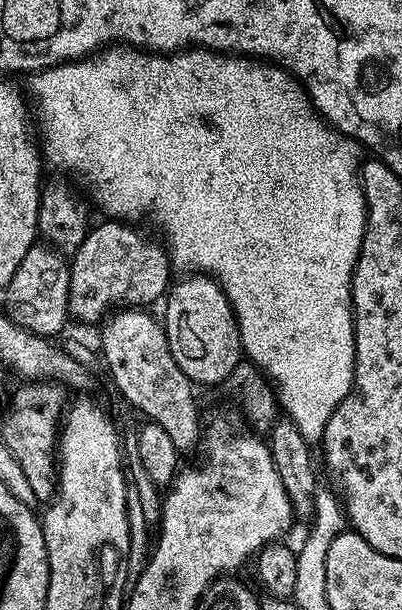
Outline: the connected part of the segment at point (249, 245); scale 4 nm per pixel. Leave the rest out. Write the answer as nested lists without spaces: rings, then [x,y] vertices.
[[[105,46],[83,60],[69,60],[56,64],[53,68],[44,68],[29,80],[32,81],[29,82],[27,91],[30,96],[32,91],[34,120],[38,128],[40,123],[41,132],[39,128],[38,136],[42,141],[43,159],[47,163],[49,160],[54,167],[61,168],[64,171],[61,173],[71,174],[77,181],[80,179],[92,195],[91,203],[96,203],[105,212],[105,217],[121,222],[140,222],[136,220],[149,216],[164,231],[162,240],[175,271],[177,268],[180,274],[203,274],[219,282],[220,289],[226,294],[236,315],[243,355],[268,377],[283,415],[288,416],[294,426],[298,426],[298,430],[302,430],[302,438],[310,442],[323,441],[324,427],[326,422],[330,422],[330,414],[334,414],[342,398],[352,392],[352,379],[356,369],[352,275],[368,221],[368,203],[360,185],[361,145],[351,136],[343,136],[312,107],[303,84],[291,72],[286,72],[271,62],[249,58],[243,54],[225,54],[195,46],[167,54],[131,46]]]

